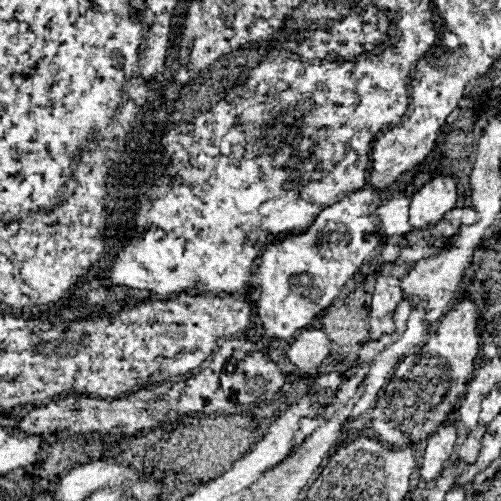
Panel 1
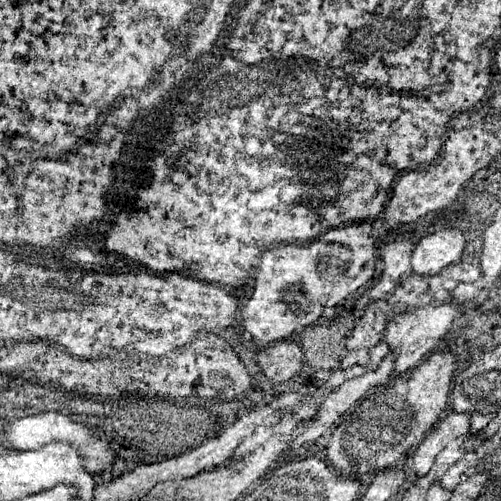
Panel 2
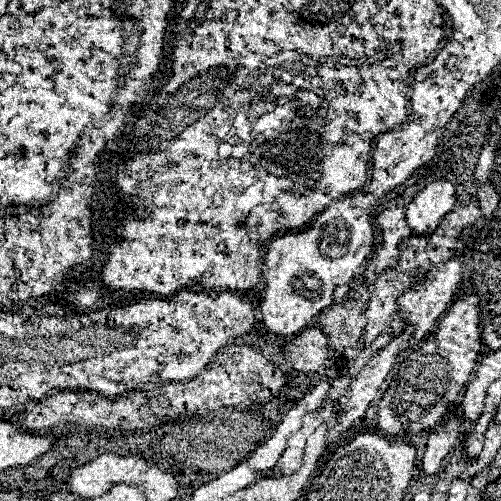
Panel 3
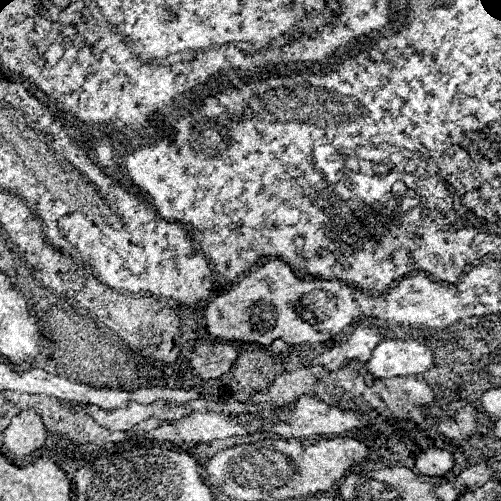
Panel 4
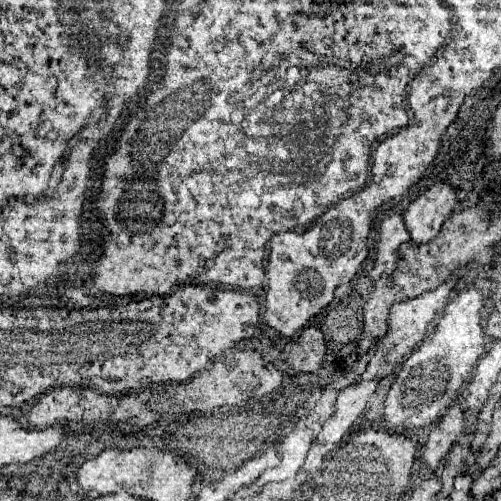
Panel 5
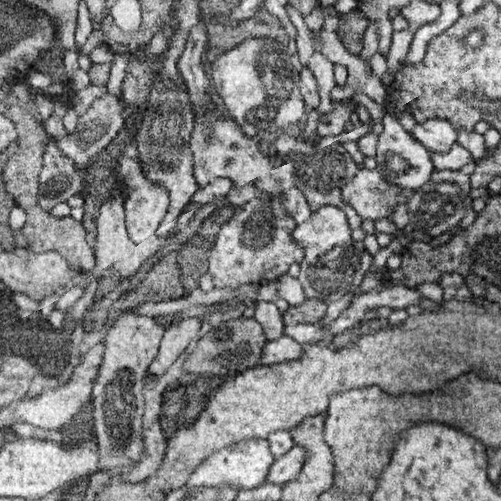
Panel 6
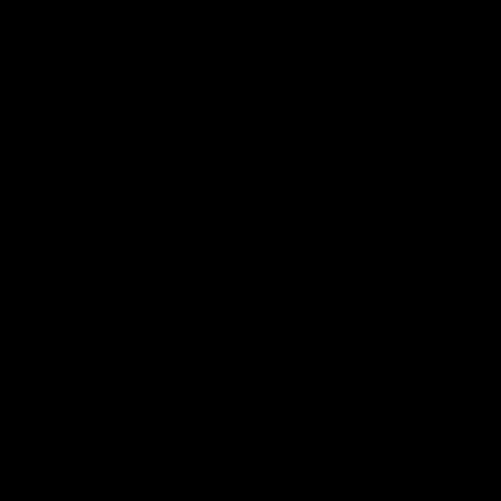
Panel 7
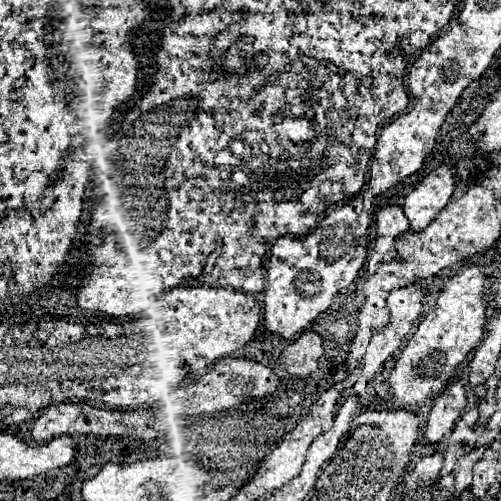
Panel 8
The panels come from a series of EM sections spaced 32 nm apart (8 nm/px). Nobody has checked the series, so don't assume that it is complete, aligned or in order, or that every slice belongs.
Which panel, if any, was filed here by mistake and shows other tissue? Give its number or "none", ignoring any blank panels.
6

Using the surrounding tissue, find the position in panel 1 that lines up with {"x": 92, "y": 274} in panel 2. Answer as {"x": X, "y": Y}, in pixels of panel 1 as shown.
{"x": 103, "y": 314}

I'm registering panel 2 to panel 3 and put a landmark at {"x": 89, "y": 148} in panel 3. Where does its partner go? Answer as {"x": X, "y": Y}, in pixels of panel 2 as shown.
{"x": 120, "y": 110}

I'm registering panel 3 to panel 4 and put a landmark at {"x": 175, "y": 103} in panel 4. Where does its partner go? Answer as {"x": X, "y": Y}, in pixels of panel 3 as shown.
{"x": 90, "y": 210}

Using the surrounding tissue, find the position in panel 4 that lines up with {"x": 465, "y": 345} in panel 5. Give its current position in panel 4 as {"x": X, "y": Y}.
{"x": 321, "y": 474}

